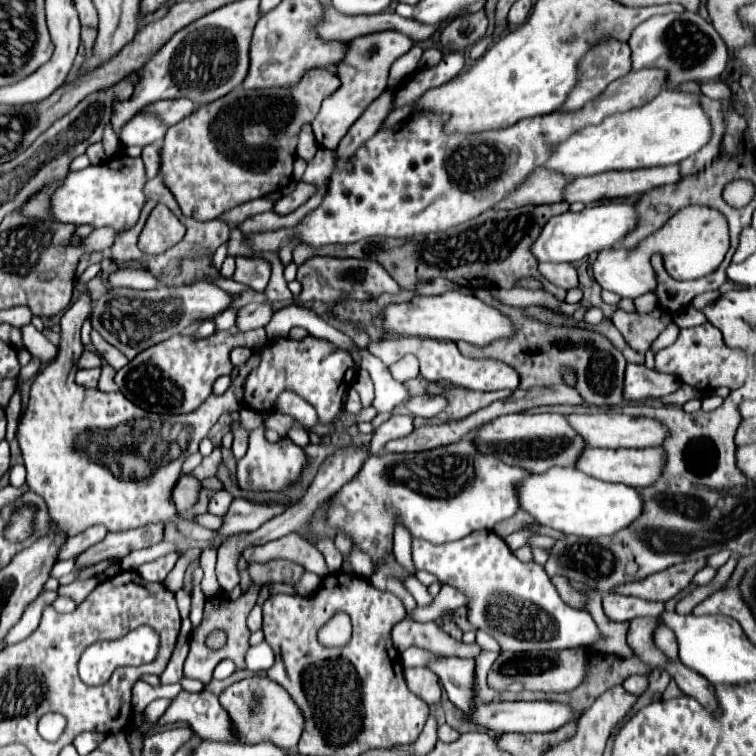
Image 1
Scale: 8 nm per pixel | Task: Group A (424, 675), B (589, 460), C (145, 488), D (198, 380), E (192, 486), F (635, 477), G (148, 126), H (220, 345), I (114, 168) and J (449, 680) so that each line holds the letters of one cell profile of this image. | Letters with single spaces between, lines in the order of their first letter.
A
B F
C
D H
E
G
I
J

